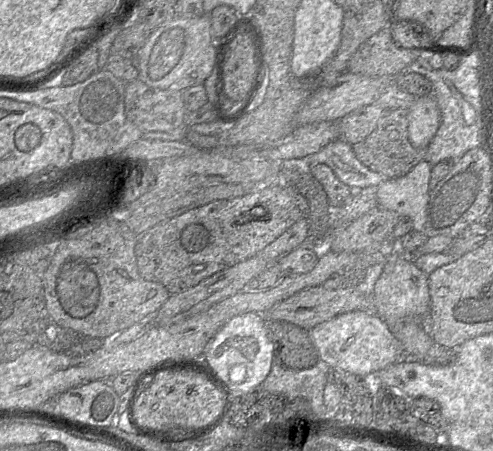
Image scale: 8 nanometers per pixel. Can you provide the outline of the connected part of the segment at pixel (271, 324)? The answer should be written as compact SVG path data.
M266 318L266 331L274 347L276 364L308 369L322 363L308 329Z

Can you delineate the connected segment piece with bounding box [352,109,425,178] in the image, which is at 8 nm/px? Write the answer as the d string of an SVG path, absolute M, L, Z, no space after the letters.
M393 109L384 111L376 128L364 140L352 145L355 156L362 164L387 178L404 176L425 159L425 149L416 149L409 141L408 110Z

